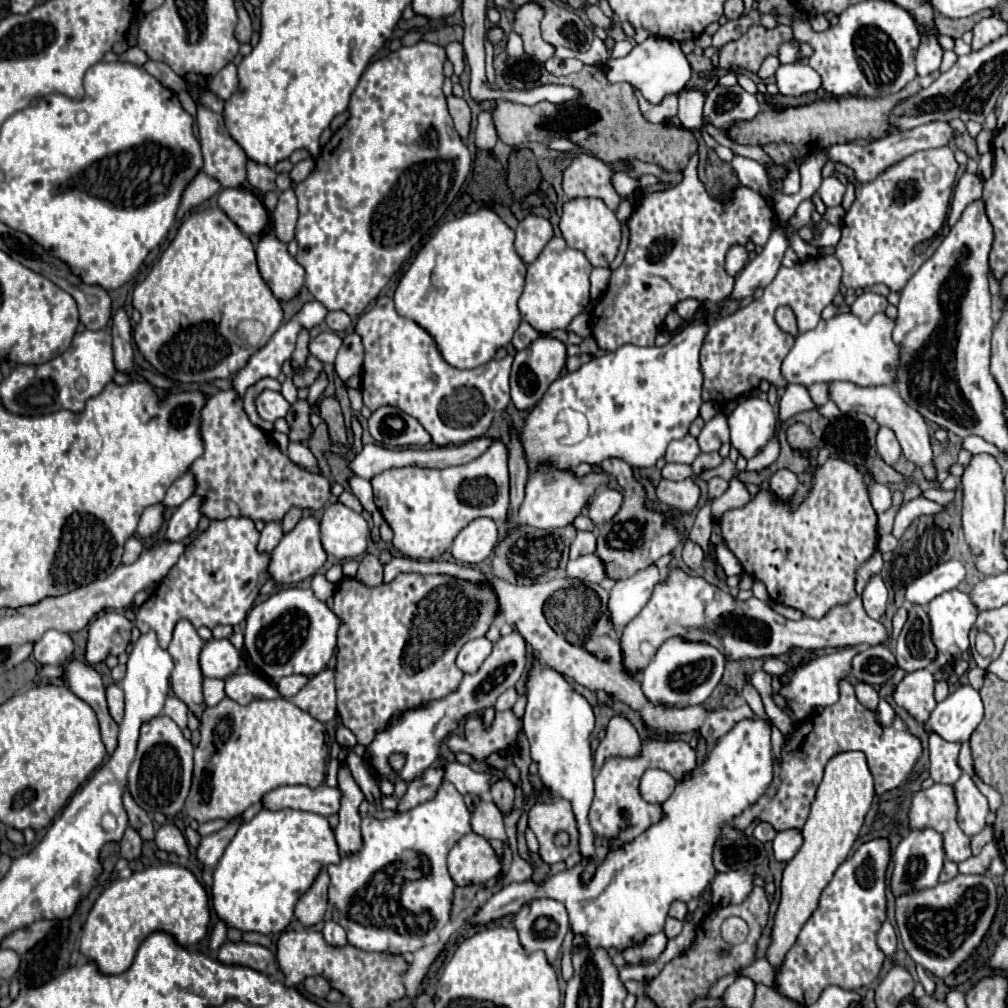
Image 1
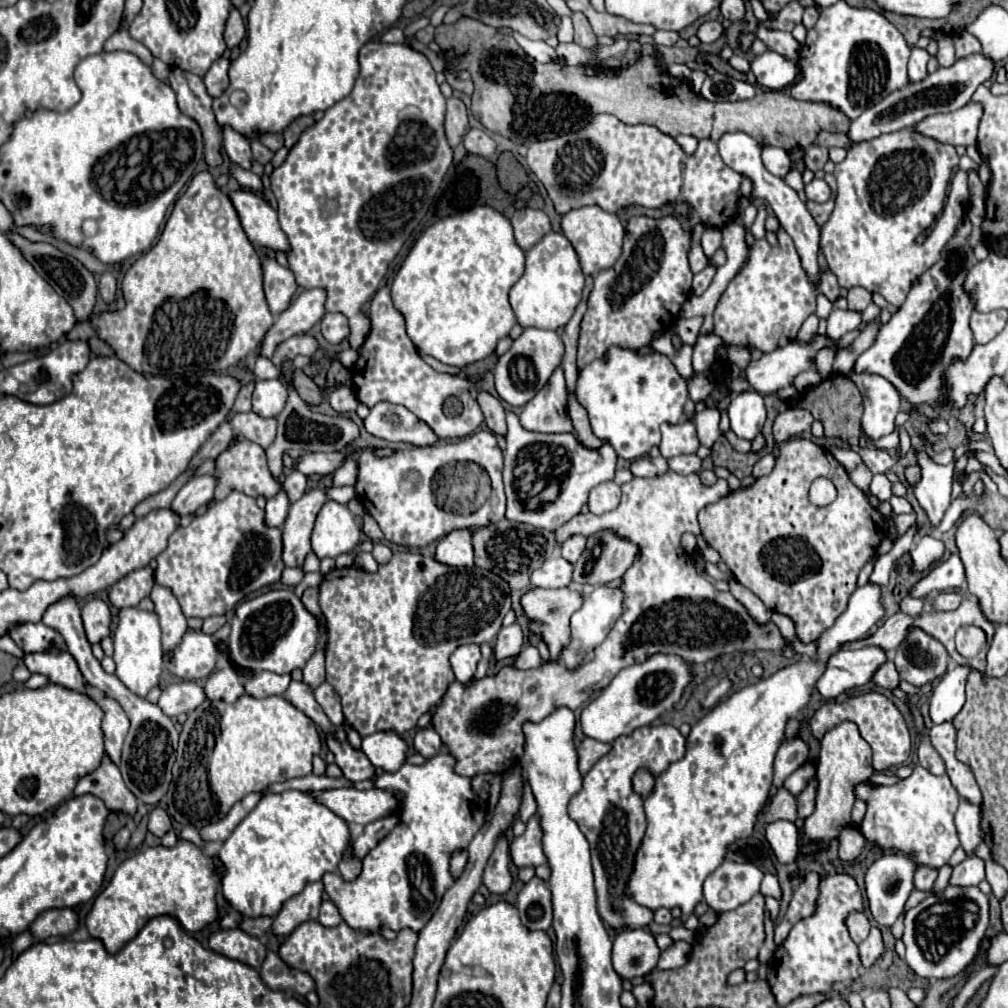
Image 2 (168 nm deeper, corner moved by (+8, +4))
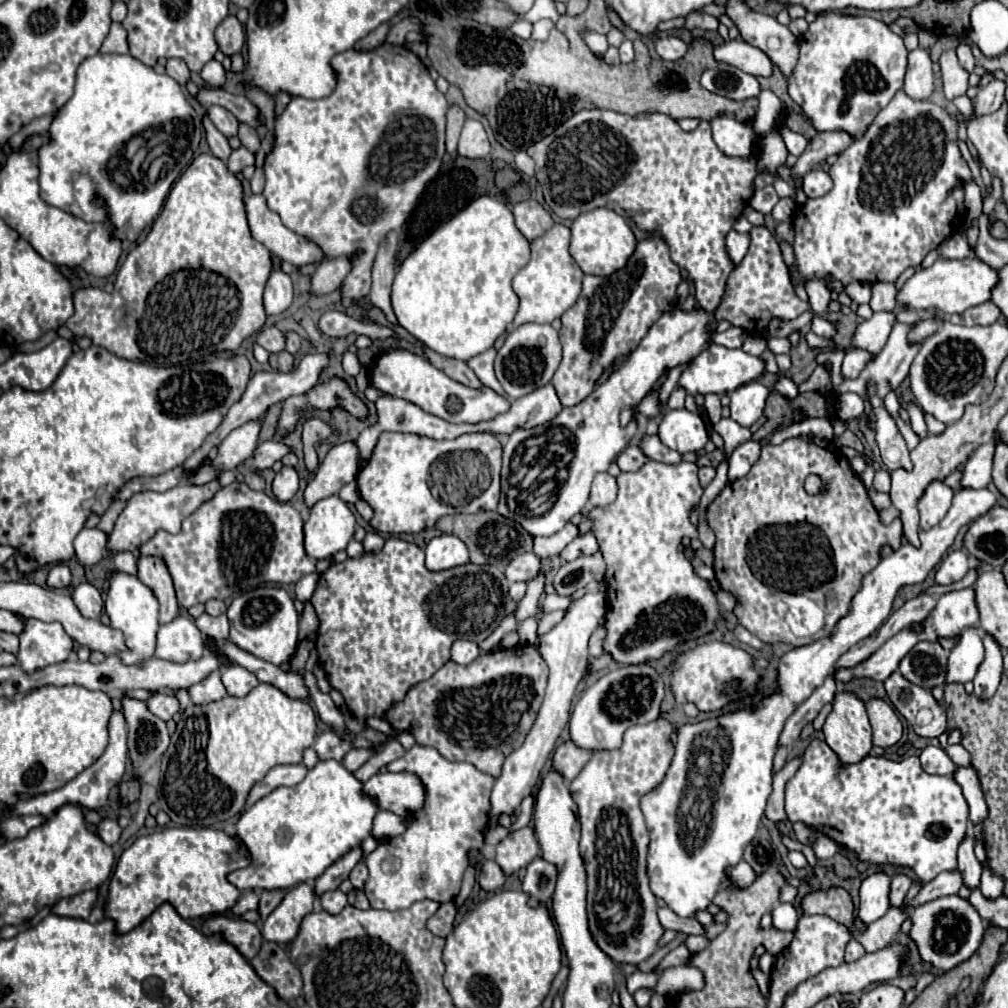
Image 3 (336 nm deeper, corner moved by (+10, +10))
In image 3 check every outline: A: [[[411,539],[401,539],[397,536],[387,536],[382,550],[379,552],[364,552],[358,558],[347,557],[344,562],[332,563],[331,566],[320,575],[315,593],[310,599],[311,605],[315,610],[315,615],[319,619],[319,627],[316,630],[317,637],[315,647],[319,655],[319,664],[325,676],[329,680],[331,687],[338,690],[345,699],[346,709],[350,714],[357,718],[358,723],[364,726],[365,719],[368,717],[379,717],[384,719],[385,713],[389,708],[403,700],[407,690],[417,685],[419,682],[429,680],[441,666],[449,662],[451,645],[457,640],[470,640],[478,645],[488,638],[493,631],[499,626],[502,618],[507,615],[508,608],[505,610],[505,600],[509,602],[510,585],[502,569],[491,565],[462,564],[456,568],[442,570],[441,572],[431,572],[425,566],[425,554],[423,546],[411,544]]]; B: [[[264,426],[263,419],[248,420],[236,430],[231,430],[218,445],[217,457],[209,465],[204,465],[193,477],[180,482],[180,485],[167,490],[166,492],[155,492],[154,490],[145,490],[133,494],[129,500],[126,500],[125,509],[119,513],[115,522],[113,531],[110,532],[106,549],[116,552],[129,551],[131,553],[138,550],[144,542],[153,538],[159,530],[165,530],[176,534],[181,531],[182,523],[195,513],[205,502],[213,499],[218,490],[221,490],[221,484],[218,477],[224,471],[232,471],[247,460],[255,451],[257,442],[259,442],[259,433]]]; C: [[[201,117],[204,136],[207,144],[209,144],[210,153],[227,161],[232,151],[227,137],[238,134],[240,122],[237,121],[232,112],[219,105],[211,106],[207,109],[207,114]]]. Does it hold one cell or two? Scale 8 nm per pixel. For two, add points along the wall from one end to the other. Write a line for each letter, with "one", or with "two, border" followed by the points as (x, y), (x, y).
A: one
B: two, border (217, 478), (214, 477), (200, 484), (187, 481)
C: two, border (207, 114), (210, 121), (226, 137)

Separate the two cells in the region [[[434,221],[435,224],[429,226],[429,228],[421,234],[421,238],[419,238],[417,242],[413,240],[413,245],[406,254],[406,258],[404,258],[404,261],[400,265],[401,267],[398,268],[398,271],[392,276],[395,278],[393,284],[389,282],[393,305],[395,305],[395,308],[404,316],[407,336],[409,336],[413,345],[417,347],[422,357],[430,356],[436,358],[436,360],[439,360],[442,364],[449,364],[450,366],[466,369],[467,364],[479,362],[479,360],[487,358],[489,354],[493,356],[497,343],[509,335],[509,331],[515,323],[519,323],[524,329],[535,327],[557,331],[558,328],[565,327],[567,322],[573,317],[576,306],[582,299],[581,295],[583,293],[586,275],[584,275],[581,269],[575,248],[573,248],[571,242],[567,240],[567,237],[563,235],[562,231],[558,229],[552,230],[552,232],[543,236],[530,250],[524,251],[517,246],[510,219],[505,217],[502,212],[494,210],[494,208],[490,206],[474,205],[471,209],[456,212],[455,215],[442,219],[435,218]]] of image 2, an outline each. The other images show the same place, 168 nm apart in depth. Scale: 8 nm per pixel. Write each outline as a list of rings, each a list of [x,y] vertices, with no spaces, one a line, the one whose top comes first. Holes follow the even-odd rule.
[[[474,205],[471,209],[456,212],[455,215],[447,216],[442,219],[435,218],[434,221],[435,224],[429,226],[429,228],[421,234],[421,238],[419,238],[417,242],[413,240],[413,245],[406,254],[406,258],[404,258],[404,261],[400,265],[401,267],[398,268],[398,271],[392,276],[395,278],[393,284],[389,282],[390,295],[393,305],[395,305],[395,308],[397,308],[405,318],[407,336],[409,336],[413,345],[417,347],[422,357],[430,356],[436,358],[436,360],[439,360],[442,364],[449,364],[450,366],[466,369],[467,364],[479,362],[479,360],[487,358],[489,354],[493,356],[497,343],[505,338],[505,336],[508,336],[513,325],[517,323],[515,313],[513,309],[511,309],[508,295],[513,285],[519,281],[519,277],[523,276],[526,259],[524,250],[521,250],[521,248],[517,246],[510,219],[505,217],[502,212],[494,210],[494,208],[490,206]]]
[[[554,229],[530,250],[524,251],[524,255],[525,271],[508,295],[517,323],[524,329],[535,327],[557,331],[558,328],[565,327],[573,317],[576,306],[582,299],[586,275],[581,269],[575,248],[562,231]]]

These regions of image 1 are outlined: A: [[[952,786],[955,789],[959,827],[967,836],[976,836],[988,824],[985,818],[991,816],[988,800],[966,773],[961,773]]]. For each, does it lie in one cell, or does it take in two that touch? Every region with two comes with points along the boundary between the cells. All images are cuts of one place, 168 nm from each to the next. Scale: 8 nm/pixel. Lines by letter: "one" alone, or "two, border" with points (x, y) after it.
A: one

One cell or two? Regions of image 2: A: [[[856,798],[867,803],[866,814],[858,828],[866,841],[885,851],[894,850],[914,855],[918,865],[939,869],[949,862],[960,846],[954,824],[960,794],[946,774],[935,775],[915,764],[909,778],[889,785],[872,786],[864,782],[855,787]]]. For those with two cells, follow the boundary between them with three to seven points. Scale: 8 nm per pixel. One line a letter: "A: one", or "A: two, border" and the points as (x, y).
A: one

